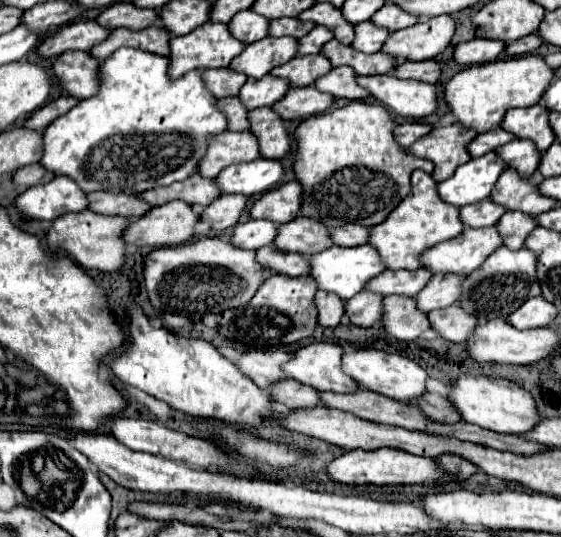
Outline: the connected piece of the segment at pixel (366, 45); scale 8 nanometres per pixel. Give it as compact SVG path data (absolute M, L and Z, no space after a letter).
M363 21L355 25L355 41L351 43L351 47L363 53L375 53L383 47L383 43L387 41L387 35L391 35L387 29L375 27L375 23Z

